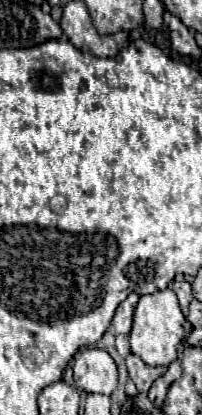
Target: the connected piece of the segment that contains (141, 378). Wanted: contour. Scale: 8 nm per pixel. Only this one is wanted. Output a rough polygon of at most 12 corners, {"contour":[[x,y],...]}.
{"contour":[[136,355],[126,357],[130,379],[148,393],[166,367],[150,367]]}

